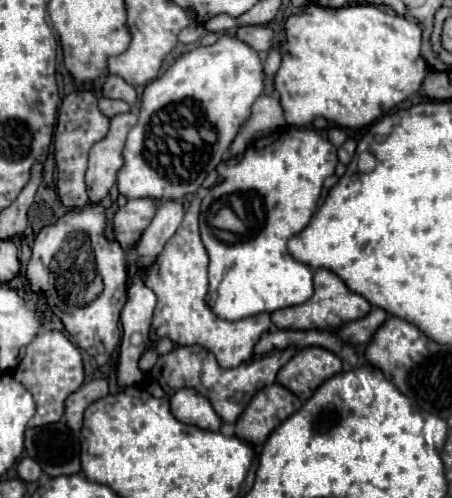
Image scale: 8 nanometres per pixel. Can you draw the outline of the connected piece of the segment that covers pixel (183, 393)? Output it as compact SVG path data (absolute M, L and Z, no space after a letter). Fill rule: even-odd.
M182 388L170 398L170 412L176 420L204 430L218 430L222 424L210 402L192 388Z

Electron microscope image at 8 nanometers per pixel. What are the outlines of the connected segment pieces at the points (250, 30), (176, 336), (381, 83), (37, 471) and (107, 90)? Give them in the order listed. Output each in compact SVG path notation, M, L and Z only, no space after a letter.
M242 26L238 28L236 36L250 44L256 52L268 52L272 48L274 30L268 26Z
M200 188L192 202L186 208L184 220L176 234L166 242L164 252L158 256L156 264L150 268L146 284L156 292L158 304L152 316L152 326L158 336L168 336L172 342L180 346L198 344L214 352L218 364L222 368L234 368L246 360L252 358L254 346L260 340L260 336L268 330L272 330L270 314L258 314L252 318L228 322L218 318L206 304L208 294L208 254L200 240L198 232L198 212L202 196L206 196L206 188Z
M310 4L302 14L286 20L286 44L280 48L282 66L274 86L280 94L284 118L290 126L306 126L316 116L348 128L364 128L376 122L384 108L390 112L422 88L428 62L422 56L422 28L418 22L398 16L388 6L350 4L344 8L322 8Z
M22 458L18 464L18 474L24 482L38 482L42 476L42 468L38 468L38 464L30 458Z
M108 76L106 78L106 84L102 88L102 94L108 96L108 98L118 98L118 100L124 100L128 104L134 104L138 94L136 94L136 88L126 84L126 80L122 80L120 76Z

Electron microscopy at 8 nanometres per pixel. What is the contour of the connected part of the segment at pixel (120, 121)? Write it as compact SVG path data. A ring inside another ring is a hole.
M132 112L114 116L110 122L108 136L92 146L88 172L86 172L86 186L92 202L100 202L102 198L106 198L110 188L116 184L118 170L124 166L122 148L130 128L136 122L138 122L138 116Z

